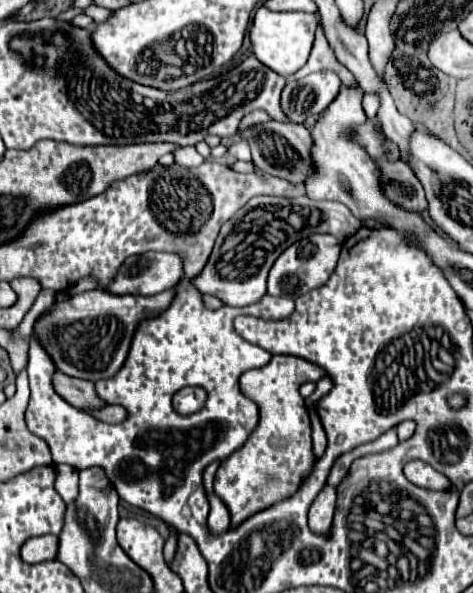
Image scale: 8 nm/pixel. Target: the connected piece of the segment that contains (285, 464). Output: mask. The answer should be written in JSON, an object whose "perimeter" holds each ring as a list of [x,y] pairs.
{"perimeter":[[[273,355],[265,367],[249,369],[239,377],[241,393],[259,405],[261,419],[247,443],[221,461],[215,475],[215,495],[227,505],[231,527],[239,527],[251,515],[297,493],[313,471],[317,457],[313,453],[311,419],[299,387],[307,381],[319,381],[323,375],[325,371],[307,359]]]}

